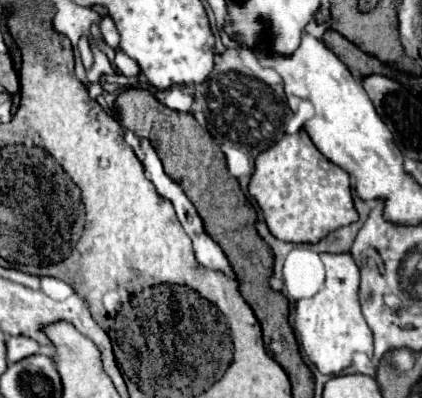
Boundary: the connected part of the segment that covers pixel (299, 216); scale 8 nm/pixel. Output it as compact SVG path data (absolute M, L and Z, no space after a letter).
M305 130L283 136L275 146L255 158L255 172L251 174L247 190L263 210L269 232L283 242L317 244L329 232L357 220L349 174L329 162Z

